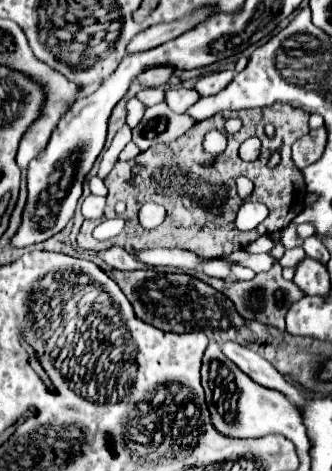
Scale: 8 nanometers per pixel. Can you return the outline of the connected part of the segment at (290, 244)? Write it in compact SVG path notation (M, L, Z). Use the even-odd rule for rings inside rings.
M290 224L290 226L286 226L286 228L282 230L282 238L284 238L282 244L284 244L286 248L294 248L296 244L302 244L302 238L298 238L294 224Z

